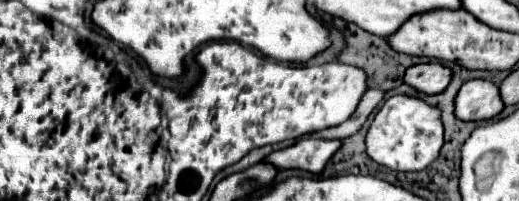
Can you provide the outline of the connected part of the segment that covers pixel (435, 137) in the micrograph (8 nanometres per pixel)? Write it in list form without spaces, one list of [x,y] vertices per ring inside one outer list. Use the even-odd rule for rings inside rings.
[[[394,95],[384,101],[366,133],[368,157],[394,171],[426,169],[438,157],[442,145],[444,127],[440,121],[440,111],[410,95]]]

